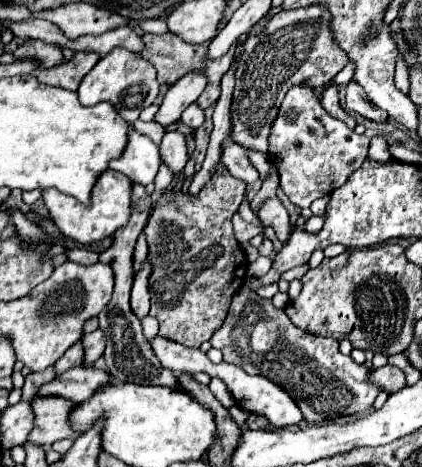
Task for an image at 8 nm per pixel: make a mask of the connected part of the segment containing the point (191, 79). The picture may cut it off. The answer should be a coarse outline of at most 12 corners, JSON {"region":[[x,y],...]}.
{"region":[[189,72],[165,94],[155,120],[169,126],[193,104],[207,78]]}

